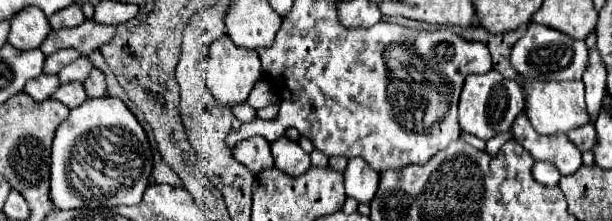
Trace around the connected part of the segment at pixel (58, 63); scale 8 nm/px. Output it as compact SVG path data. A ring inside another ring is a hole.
M65 48L65 50L59 50L51 56L47 56L45 66L43 66L43 74L57 74L63 66L71 64L77 56L81 56L81 52L73 50L73 48Z

